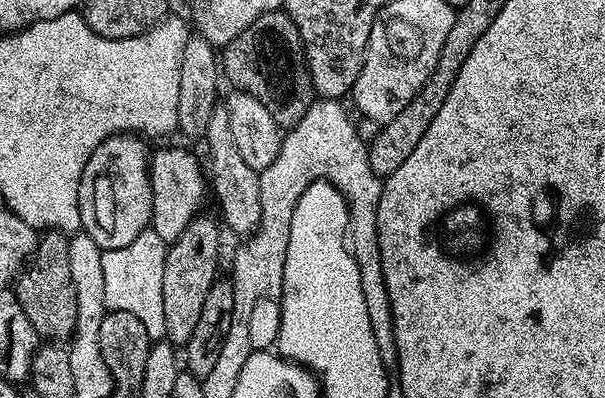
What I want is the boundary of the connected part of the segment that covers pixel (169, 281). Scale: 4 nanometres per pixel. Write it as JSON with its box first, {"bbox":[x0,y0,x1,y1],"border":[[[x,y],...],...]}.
{"bbox":[162,214,221,346],"border":[[[200,214],[193,217],[189,222],[189,226],[185,226],[185,230],[181,230],[181,234],[175,240],[170,241],[169,247],[167,249],[167,257],[165,258],[165,268],[162,275],[162,309],[165,312],[165,332],[166,339],[170,341],[172,345],[175,346],[186,346],[189,342],[189,337],[193,334],[193,329],[197,326],[197,321],[201,315],[201,309],[205,307],[205,297],[209,295],[209,286],[213,286],[213,282],[220,275],[219,272],[219,228],[221,232],[221,224],[218,219],[215,220],[208,214]]]}

